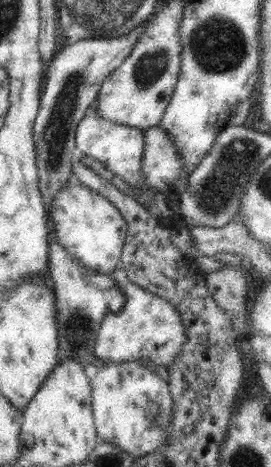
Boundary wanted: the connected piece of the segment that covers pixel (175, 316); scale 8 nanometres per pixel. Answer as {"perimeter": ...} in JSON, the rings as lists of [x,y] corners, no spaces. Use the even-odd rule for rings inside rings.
{"perimeter":[[[125,282],[122,289],[126,302],[119,311],[105,314],[93,348],[95,361],[102,361],[103,364],[124,361],[146,364],[150,360],[152,364],[167,368],[175,361],[187,339],[181,312],[167,300],[132,282]]]}

